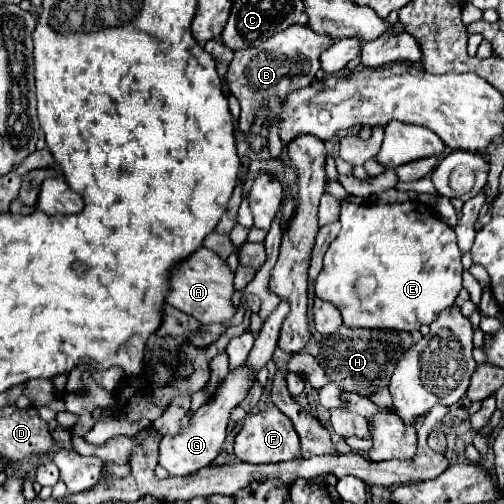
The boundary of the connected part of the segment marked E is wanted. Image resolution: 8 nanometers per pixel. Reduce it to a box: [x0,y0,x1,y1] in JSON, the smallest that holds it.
[315,203,463,331]

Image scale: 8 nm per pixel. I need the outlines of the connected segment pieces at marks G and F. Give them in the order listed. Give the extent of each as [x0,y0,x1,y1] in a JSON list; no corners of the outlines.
[[159,365,251,475],[235,407,301,463]]

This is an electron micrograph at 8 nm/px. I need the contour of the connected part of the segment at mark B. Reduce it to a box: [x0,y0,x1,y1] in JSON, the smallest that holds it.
[227,25,335,131]

